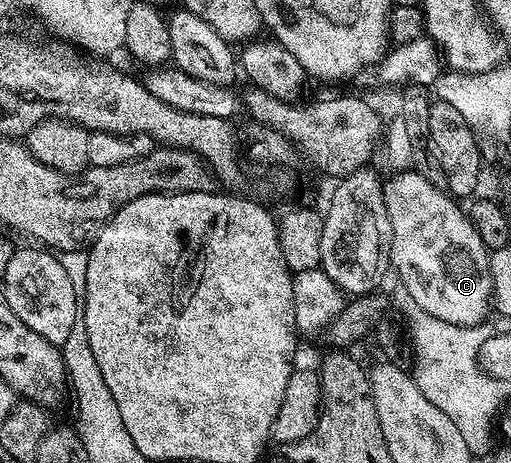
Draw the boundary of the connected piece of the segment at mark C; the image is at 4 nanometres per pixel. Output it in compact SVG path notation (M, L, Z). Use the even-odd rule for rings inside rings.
M414 169L404 171L401 173L396 173L391 176L393 178L392 180L387 180L387 182L384 183L384 205L386 209L388 210L388 216L390 217L390 225L392 226L392 261L390 264L391 270L394 272L396 271L396 275L398 278L400 278L400 283L402 286L404 286L403 294L407 296L409 299L412 299L413 302L417 303L422 309L426 311L426 313L430 313L431 316L433 317L438 317L439 320L441 321L448 321L451 325L456 325L456 326L466 326L466 327L475 327L477 325L482 324L481 322L483 321L484 318L487 317L488 311L490 315L490 308L492 307L492 281L490 279L490 257L488 256L488 247L486 245L482 245L482 237L478 237L478 229L474 229L474 225L470 220L468 220L468 212L465 210L463 206L460 207L455 198L447 190L441 189L437 184L431 183L430 181L426 181L426 177L424 175L419 175L417 171Z

